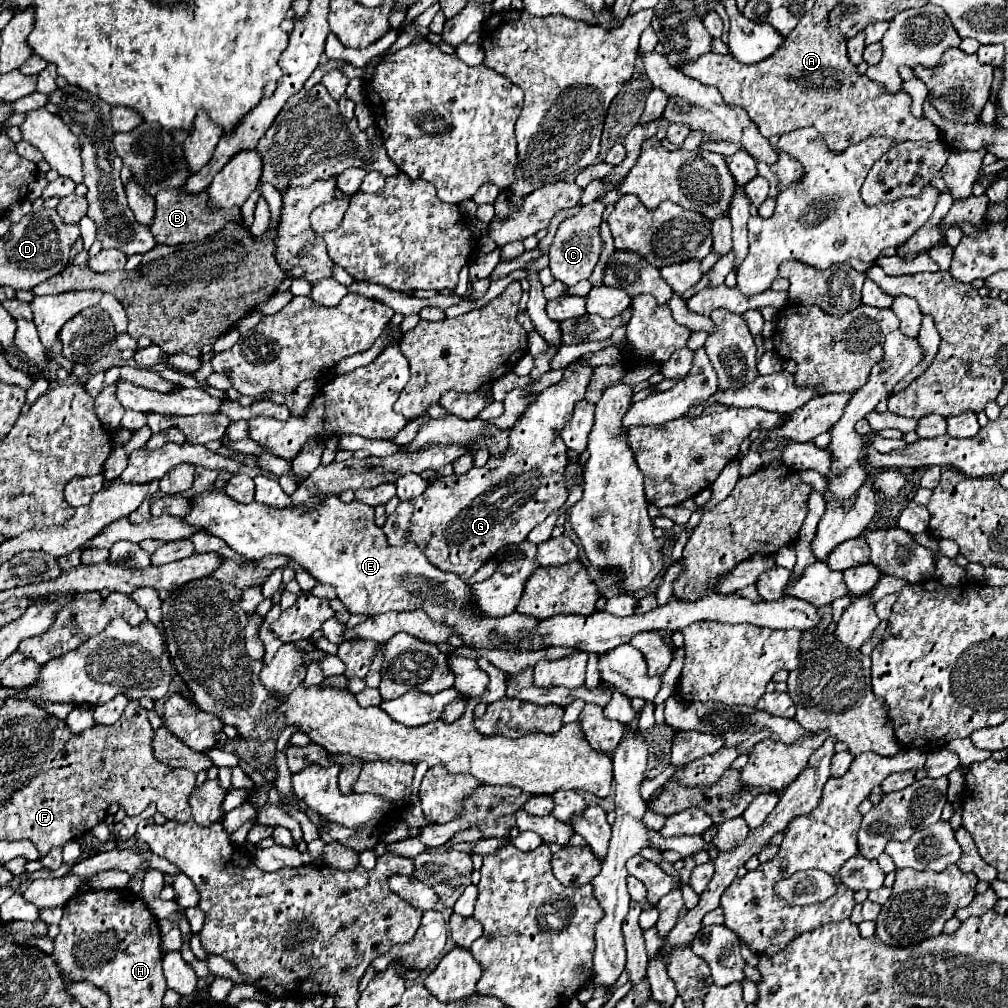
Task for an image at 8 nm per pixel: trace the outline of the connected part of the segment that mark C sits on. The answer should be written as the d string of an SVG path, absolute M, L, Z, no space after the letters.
M591 202L591 204L585 204L575 216L569 216L559 224L553 244L549 248L549 268L555 280L561 280L563 284L573 286L579 280L585 280L591 276L595 264L599 262L599 252L603 244L599 236L599 224L603 218L603 210L605 206L601 202Z

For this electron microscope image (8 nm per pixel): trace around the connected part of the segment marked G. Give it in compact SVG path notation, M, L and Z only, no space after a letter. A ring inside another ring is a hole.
M579 360L571 362L563 368L563 382L549 386L543 390L537 400L527 408L525 418L511 430L509 434L509 450L503 458L489 458L483 468L471 468L461 476L445 476L443 480L431 482L429 488L419 496L405 500L397 506L397 510L387 516L383 532L388 542L394 546L404 546L408 542L417 544L423 552L427 552L429 562L443 572L459 574L463 580L471 578L487 558L491 558L503 544L519 544L527 538L527 534L541 524L549 514L557 512L567 500L565 488L565 466L567 466L567 446L561 438L555 438L565 422L571 420L575 402L583 400L589 382L593 376L593 368L581 364Z

